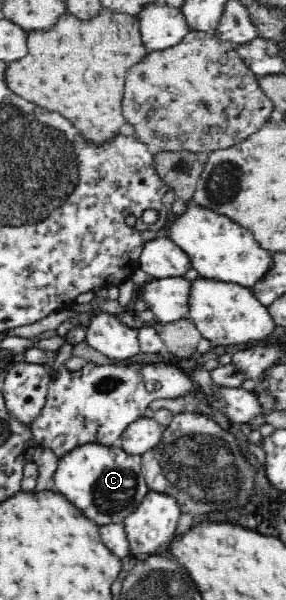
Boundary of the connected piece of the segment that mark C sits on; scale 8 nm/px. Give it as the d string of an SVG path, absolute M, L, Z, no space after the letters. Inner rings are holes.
M87 444L63 457L54 474L54 482L60 493L78 507L85 517L100 526L121 524L151 491L143 474L142 461L141 455L129 454L119 445L105 448L97 444Z

